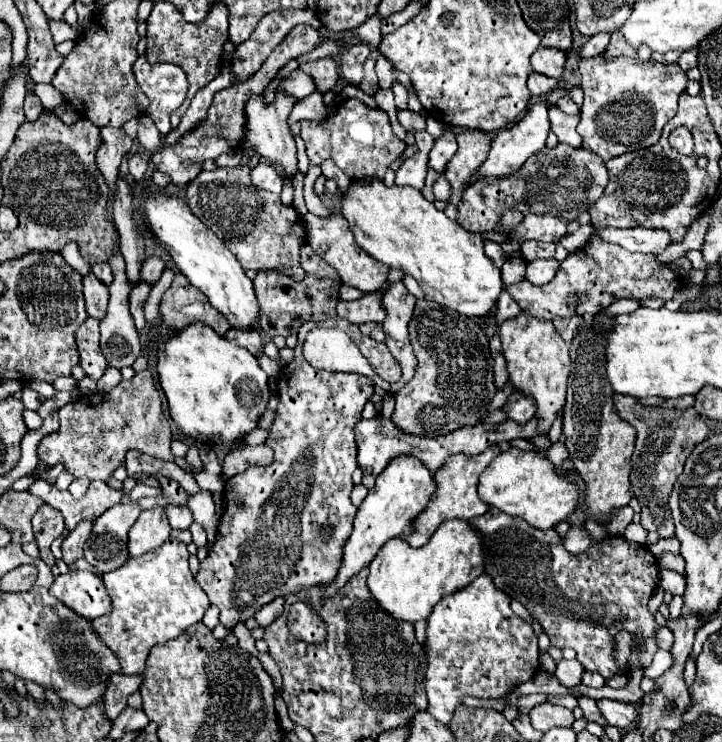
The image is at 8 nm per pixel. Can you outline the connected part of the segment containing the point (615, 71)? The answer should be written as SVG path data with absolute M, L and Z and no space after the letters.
M598 55L582 59L578 71L582 75L580 85L584 91L578 133L584 147L604 161L658 143L662 127L676 115L678 97L684 93L688 81L678 63L644 63L636 57L604 61Z

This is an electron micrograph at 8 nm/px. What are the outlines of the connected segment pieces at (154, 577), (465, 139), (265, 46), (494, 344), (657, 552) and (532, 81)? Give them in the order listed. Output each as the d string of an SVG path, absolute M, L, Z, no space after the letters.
M174 537L138 559L128 559L120 569L104 573L102 581L112 599L112 611L96 617L92 627L100 641L116 653L124 675L142 673L154 645L182 635L190 625L198 623L210 607L208 595L200 589L188 569L186 543L180 543Z
M460 133L458 135L458 151L448 161L444 169L444 177L450 181L452 195L450 205L458 205L462 191L476 181L476 169L486 161L486 153L490 151L490 139L484 133Z
M280 9L276 13L268 13L258 23L252 37L240 43L232 57L232 73L238 81L254 75L266 57L274 51L274 47L288 35L296 25L306 23L320 29L320 19L312 9Z
M496 335L490 339L490 353L494 360L493 371L494 381L496 381L496 387L502 389L508 381L508 371L506 366L505 358L500 351L500 341L496 341Z
M671 537L670 539L659 538L657 543L653 545L648 545L648 550L658 559L660 555L664 552L671 552L674 554L680 553L680 542L676 537Z
M532 73L528 77L528 89L532 95L548 95L554 87L558 85L558 79L550 79L546 75L540 75L540 73Z

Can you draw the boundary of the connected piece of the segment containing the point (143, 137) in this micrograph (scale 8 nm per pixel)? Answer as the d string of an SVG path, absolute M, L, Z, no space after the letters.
M148 115L140 117L140 127L138 127L138 141L146 151L154 151L160 145L160 133L152 119Z

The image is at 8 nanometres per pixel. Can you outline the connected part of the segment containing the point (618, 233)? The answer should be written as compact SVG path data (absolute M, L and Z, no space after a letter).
M594 229L594 237L600 237L602 241L620 245L628 251L638 251L638 253L662 253L664 247L670 243L670 237L666 231L660 229Z

